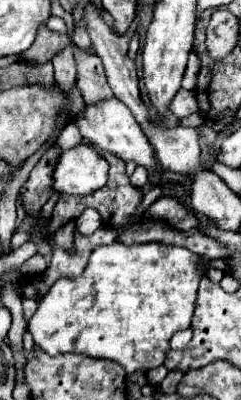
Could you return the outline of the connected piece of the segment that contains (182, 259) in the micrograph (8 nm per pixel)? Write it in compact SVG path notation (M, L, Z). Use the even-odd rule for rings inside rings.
M115 242L111 246L97 246L89 256L87 268L77 278L59 278L43 300L39 300L35 314L29 318L27 330L31 332L35 346L49 356L75 352L119 362L127 374L133 374L135 370L147 372L163 364L171 336L191 326L201 276L201 260L179 246L165 246L159 242L135 246Z

